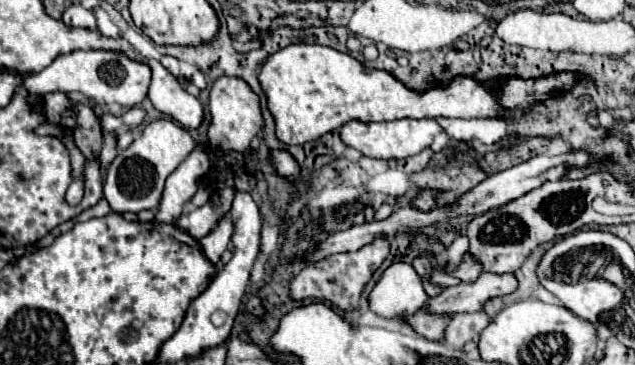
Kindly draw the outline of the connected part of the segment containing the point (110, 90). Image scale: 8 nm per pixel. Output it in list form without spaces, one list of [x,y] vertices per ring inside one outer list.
[[[77,50],[73,54],[65,54],[57,58],[51,66],[41,70],[39,74],[23,76],[23,88],[31,96],[45,96],[47,92],[83,92],[87,98],[97,104],[121,104],[127,108],[137,106],[149,90],[151,68],[143,62],[131,60],[123,52],[113,50]]]

